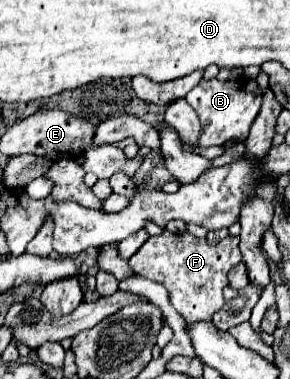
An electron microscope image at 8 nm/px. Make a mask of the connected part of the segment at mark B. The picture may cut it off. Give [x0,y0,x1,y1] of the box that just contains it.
[185,79,263,147]

